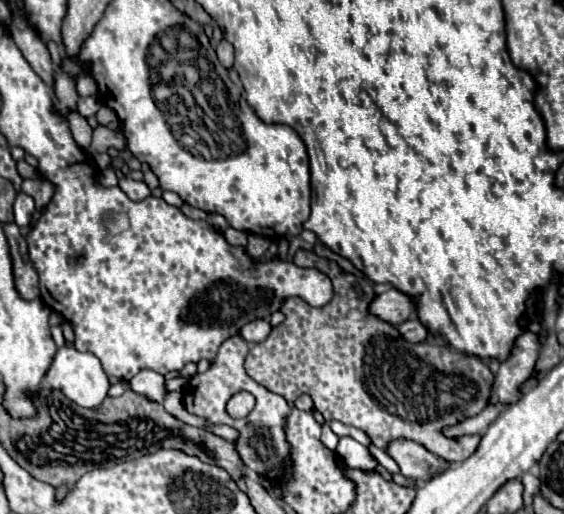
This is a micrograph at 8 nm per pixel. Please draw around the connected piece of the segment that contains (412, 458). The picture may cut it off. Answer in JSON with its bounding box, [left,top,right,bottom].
[386,441,450,483]

